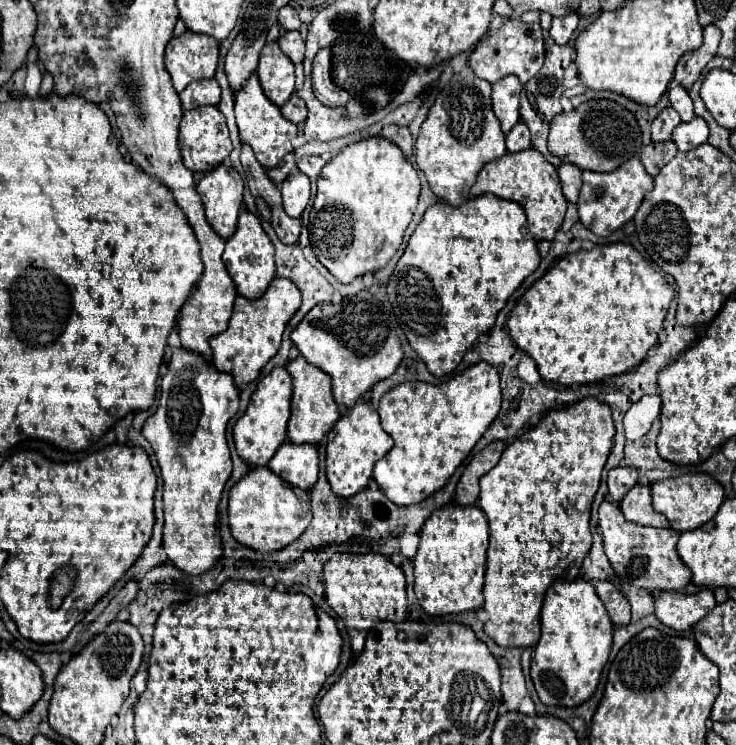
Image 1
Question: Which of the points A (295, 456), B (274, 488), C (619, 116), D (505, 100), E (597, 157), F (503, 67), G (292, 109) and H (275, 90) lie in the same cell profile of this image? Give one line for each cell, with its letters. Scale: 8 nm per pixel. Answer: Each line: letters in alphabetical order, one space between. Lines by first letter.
A
B
C E
D
F
G
H

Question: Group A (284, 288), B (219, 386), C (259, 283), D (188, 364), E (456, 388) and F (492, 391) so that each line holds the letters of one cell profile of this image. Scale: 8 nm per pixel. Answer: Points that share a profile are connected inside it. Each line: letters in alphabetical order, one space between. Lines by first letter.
A
B D
C
E F

